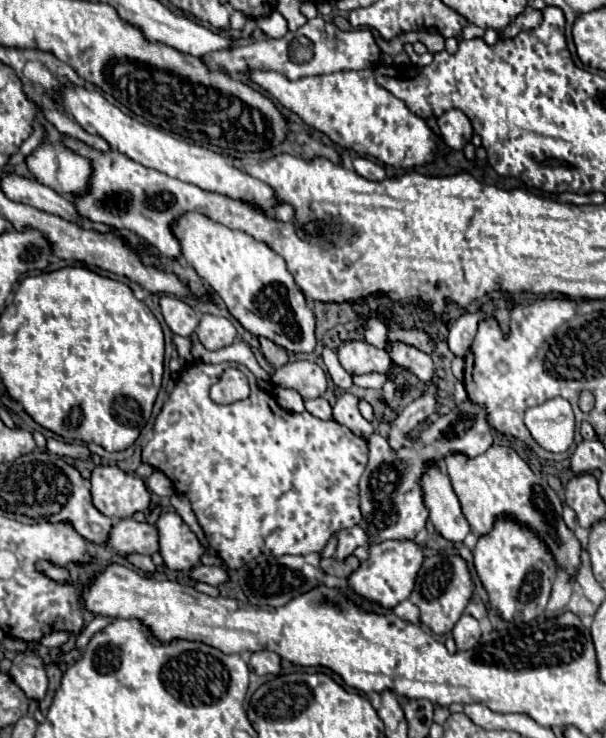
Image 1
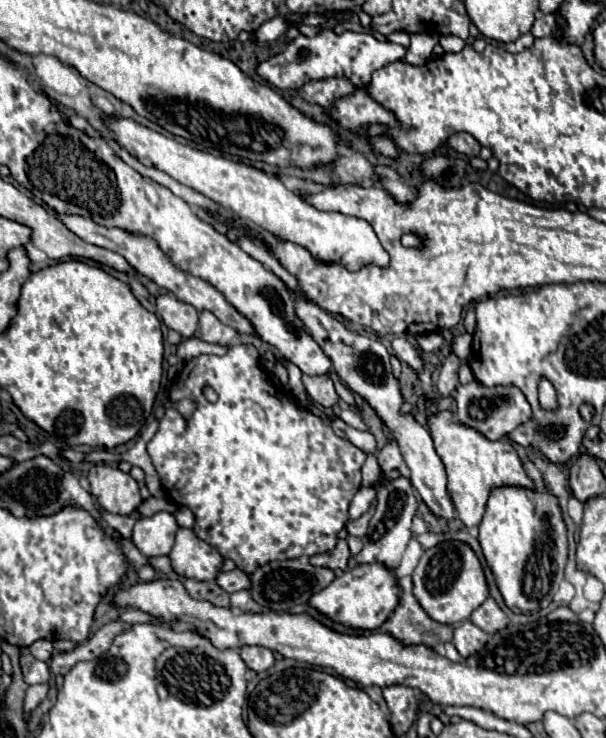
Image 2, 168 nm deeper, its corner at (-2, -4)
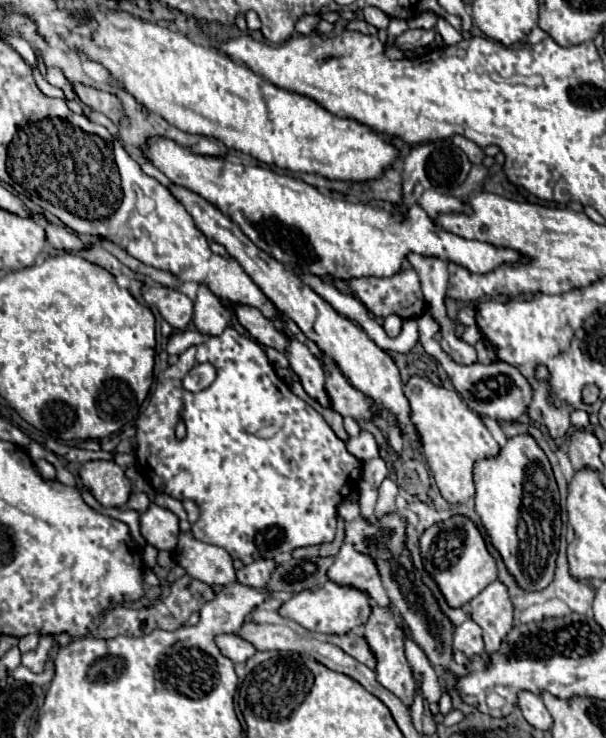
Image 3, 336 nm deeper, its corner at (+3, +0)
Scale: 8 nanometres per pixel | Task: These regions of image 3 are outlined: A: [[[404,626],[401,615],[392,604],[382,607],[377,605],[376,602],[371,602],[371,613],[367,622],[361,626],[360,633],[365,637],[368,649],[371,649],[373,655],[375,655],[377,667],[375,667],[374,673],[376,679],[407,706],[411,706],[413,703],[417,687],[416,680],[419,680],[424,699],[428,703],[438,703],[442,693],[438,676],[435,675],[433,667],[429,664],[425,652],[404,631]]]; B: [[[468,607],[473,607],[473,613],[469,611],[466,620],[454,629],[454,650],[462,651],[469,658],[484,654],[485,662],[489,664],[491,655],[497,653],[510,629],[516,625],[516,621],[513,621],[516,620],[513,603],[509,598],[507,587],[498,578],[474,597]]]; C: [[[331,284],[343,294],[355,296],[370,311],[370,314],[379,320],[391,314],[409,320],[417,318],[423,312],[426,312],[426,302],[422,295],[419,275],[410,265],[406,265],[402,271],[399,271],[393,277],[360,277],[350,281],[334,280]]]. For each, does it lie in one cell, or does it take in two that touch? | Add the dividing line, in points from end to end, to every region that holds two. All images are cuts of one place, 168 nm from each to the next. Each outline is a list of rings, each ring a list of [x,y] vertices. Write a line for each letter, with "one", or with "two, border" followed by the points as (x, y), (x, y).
A: two, border (407, 635), (405, 637), (404, 655), (413, 675), (417, 679)
B: two, border (468, 615), (481, 629), (484, 653)
C: one

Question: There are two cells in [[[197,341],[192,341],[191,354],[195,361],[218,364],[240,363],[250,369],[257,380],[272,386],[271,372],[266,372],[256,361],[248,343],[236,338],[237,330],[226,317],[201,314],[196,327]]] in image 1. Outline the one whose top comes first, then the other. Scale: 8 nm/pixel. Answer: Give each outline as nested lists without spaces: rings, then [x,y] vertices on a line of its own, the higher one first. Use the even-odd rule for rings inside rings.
[[[201,314],[195,334],[206,349],[216,350],[231,345],[235,341],[237,330],[226,317]]]
[[[235,339],[231,345],[223,347],[222,349],[210,350],[206,349],[200,340],[192,341],[191,354],[195,361],[204,361],[204,363],[218,364],[222,362],[240,363],[250,369],[257,380],[268,383],[272,386],[271,372],[266,372],[256,361],[256,357],[252,352],[248,343]]]

